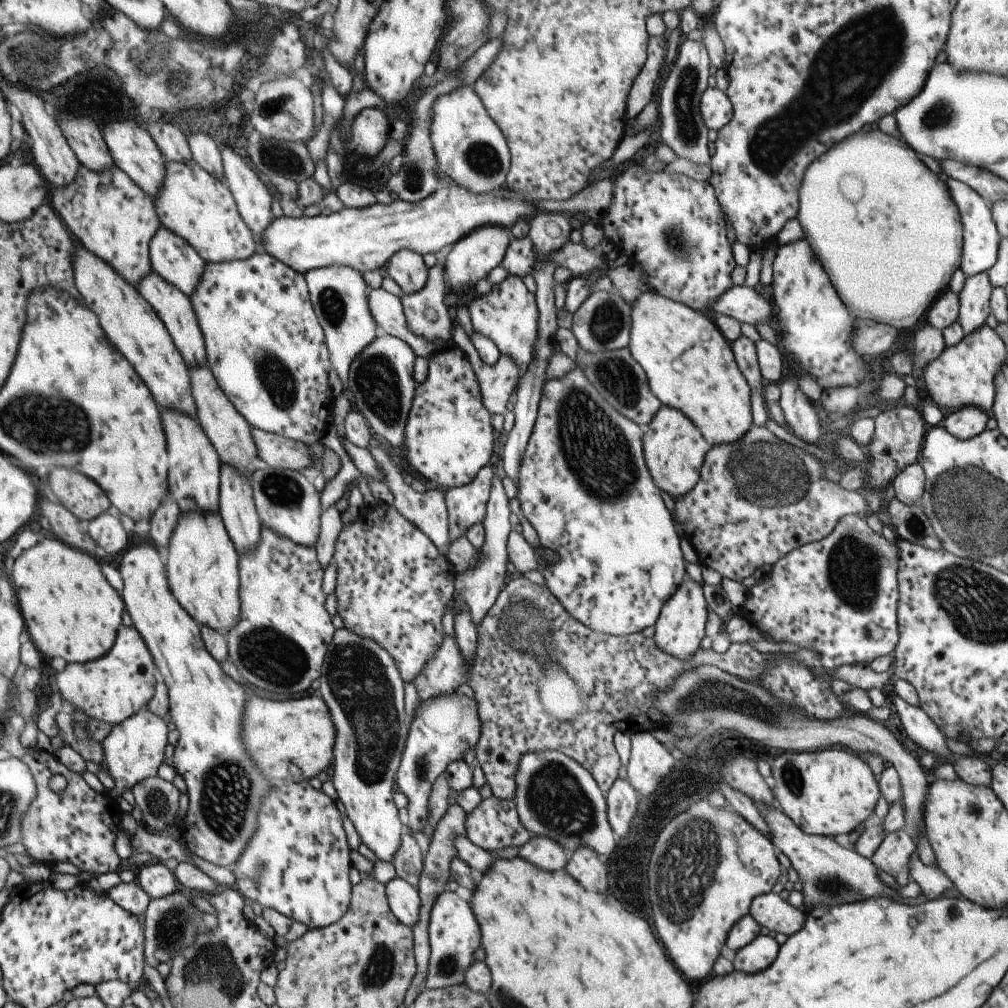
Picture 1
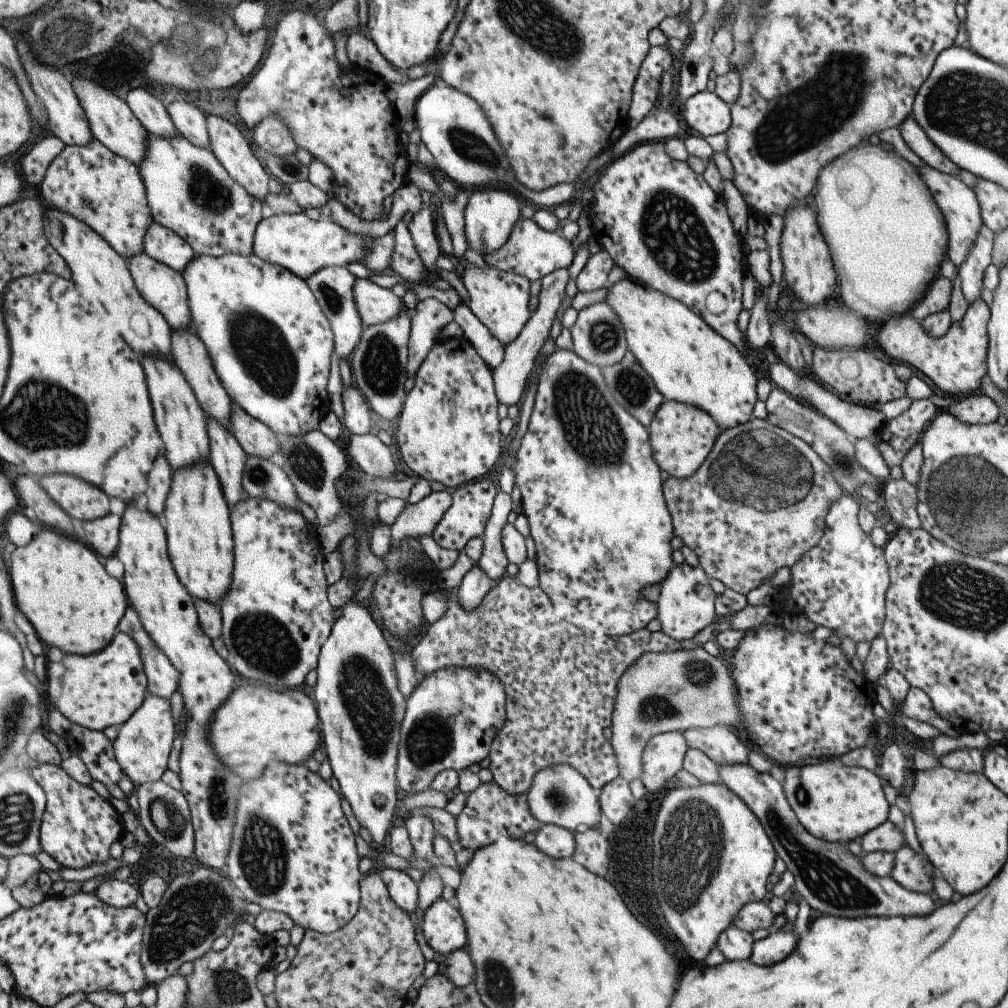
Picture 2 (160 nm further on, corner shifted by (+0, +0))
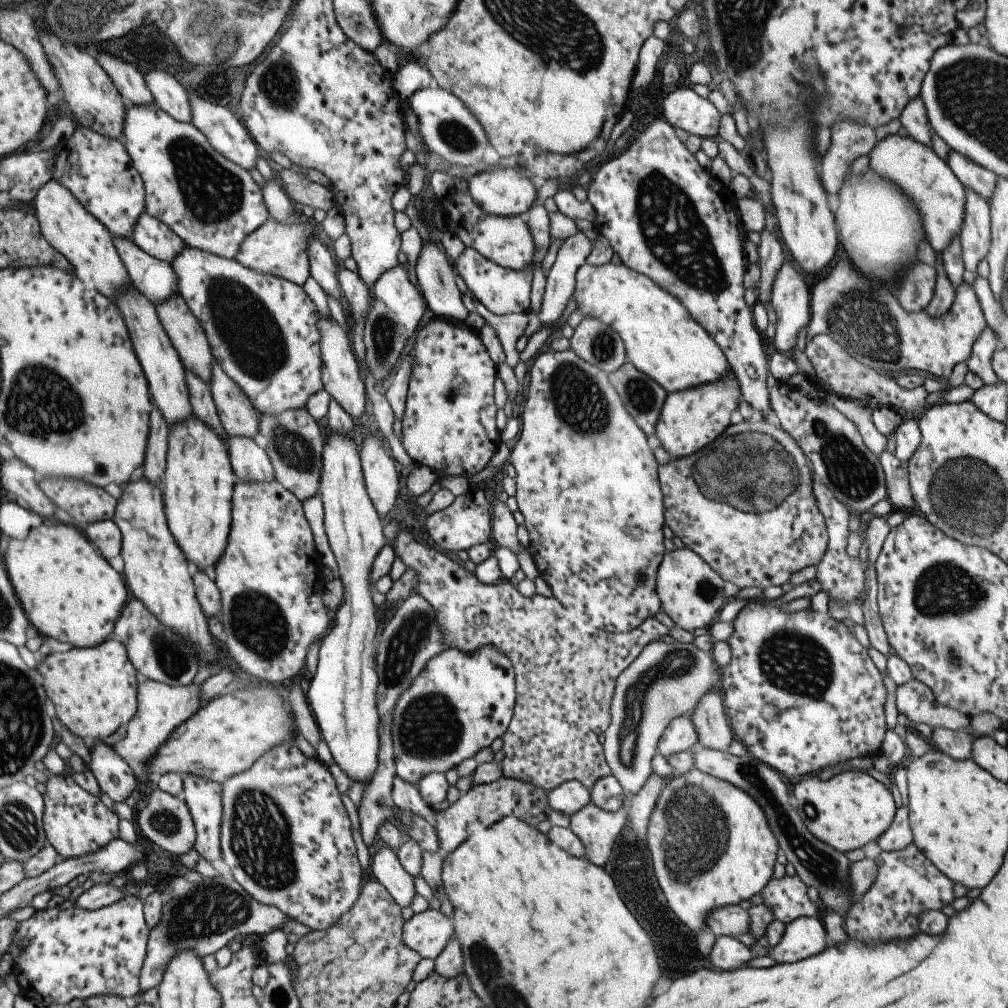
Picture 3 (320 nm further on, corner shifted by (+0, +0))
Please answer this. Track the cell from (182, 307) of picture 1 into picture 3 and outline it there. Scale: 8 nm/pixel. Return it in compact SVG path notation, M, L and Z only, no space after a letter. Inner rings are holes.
M115 237L117 247L132 284L156 306L179 293L178 276L170 262L145 252L132 238Z

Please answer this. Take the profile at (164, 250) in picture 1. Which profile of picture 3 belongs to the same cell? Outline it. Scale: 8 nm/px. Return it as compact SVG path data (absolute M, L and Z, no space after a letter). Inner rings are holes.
M145 211L134 226L131 238L155 258L170 262L186 247L180 235L161 219Z

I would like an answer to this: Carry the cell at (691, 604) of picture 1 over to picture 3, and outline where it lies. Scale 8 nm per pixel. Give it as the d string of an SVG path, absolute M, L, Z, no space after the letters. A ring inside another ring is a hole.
M689 547L676 548L671 551L665 551L656 570L656 579L654 589L660 600L660 609L679 626L681 630L697 630L697 628L706 628L713 616L724 606L725 597L723 597L724 580L696 553Z

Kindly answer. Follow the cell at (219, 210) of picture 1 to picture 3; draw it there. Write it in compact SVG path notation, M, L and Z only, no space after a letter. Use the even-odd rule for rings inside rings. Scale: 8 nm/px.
M127 103L124 145L144 178L147 212L172 227L186 246L195 247L228 259L235 259L245 237L269 219L263 191L248 170L221 154L193 123L177 120L157 103Z

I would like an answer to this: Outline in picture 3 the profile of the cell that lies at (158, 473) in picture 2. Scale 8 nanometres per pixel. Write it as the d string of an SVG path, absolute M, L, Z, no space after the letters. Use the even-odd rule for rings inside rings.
M157 406L153 408L151 422L153 422L153 430L149 434L149 454L147 454L147 464L145 464L147 476L145 477L153 478L153 482L159 482L167 470L168 438L171 426L165 422L163 411Z

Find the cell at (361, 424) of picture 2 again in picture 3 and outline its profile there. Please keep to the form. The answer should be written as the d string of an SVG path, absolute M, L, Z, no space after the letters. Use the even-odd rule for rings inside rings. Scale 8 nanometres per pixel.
M320 314L316 320L316 327L320 334L318 345L320 348L323 389L329 394L330 398L333 398L341 408L345 409L345 412L348 412L352 420L358 420L357 418L365 408L365 391L363 389L361 366L349 346L345 329L331 317L327 318Z

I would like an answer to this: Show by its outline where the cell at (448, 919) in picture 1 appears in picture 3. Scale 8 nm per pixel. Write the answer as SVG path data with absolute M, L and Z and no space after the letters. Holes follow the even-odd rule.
M428 908L404 920L400 937L422 959L433 960L453 934L450 920L440 910Z

